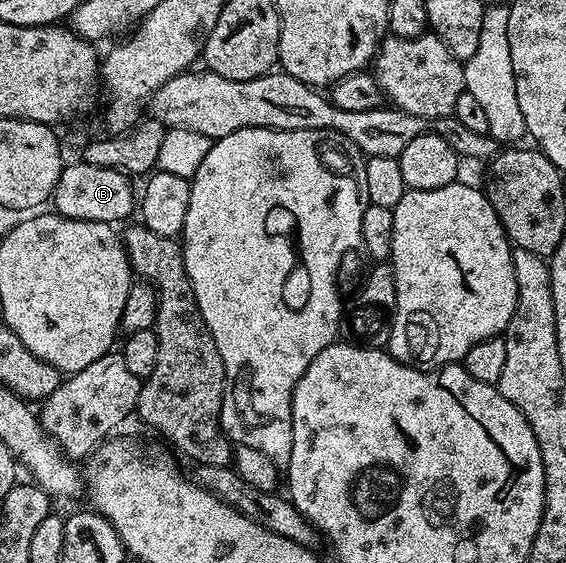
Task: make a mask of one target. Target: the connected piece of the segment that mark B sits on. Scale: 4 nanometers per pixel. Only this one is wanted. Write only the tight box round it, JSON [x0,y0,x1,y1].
[50,159,138,223]

